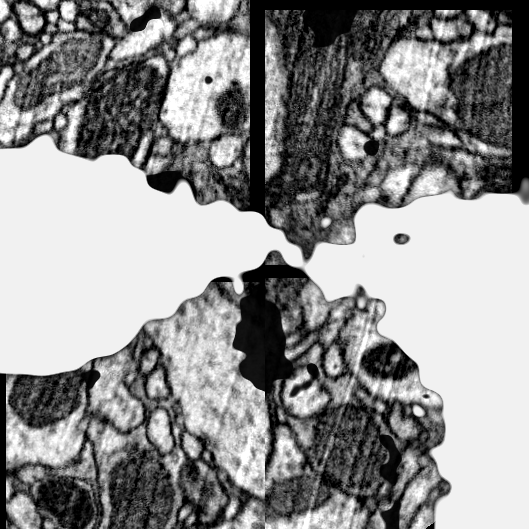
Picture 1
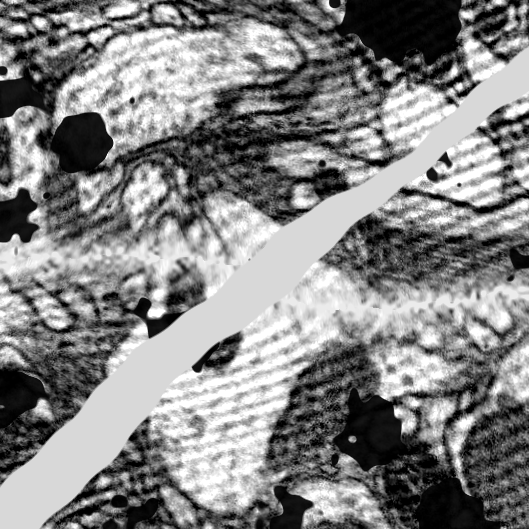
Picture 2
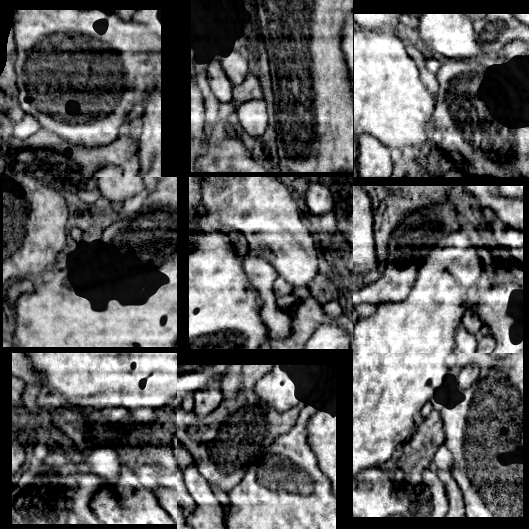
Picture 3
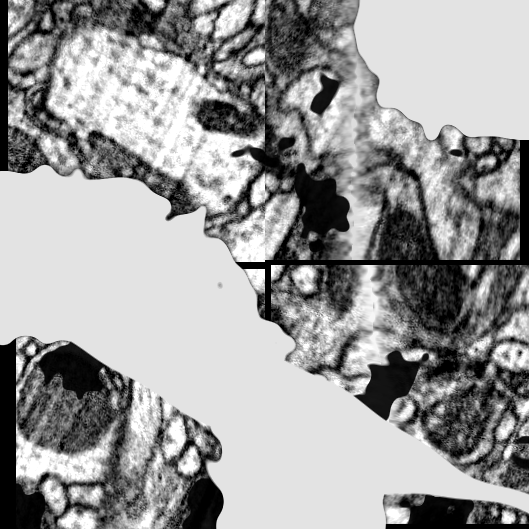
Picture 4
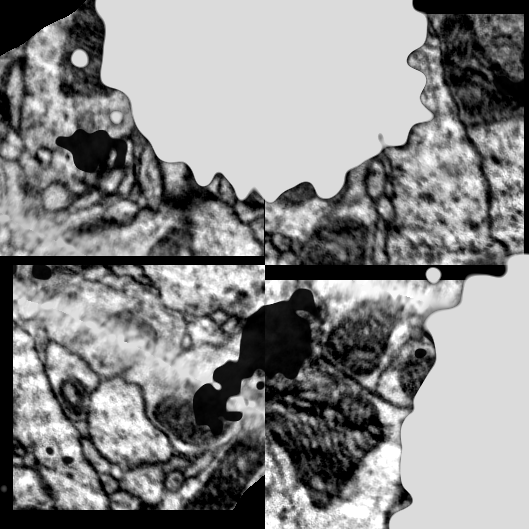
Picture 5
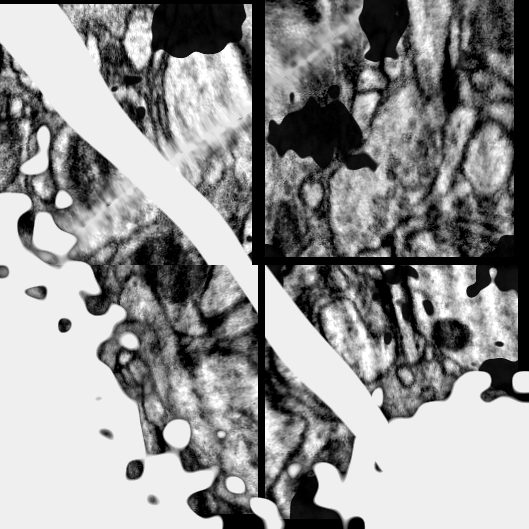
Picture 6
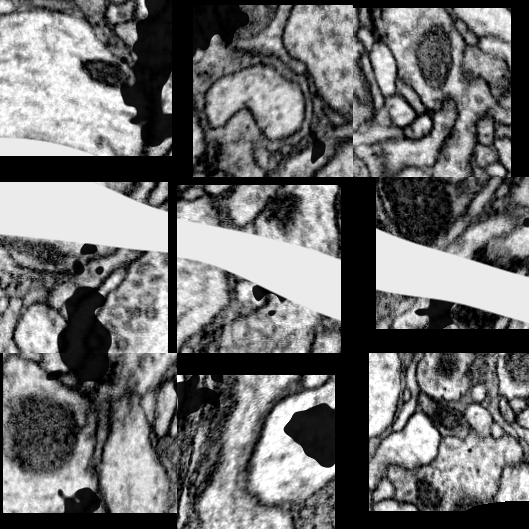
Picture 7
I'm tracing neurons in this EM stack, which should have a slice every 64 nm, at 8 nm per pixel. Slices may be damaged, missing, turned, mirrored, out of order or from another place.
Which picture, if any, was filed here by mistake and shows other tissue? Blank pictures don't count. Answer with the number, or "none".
5

